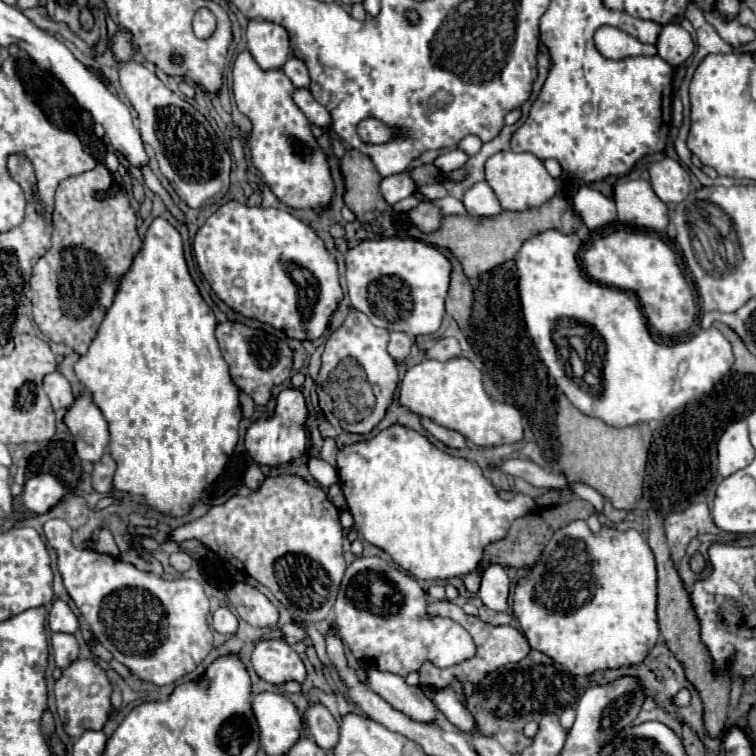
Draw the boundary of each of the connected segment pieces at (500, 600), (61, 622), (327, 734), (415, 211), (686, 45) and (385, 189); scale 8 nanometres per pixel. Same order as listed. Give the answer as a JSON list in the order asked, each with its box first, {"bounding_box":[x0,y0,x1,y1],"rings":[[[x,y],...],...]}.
[{"bounding_box":[477,565,509,611],"rings":[[[491,565],[483,571],[481,589],[477,597],[493,611],[507,611],[509,601],[509,577],[501,565]]]},{"bounding_box":[49,601,79,633],"rings":[[[55,601],[49,611],[49,627],[53,633],[75,633],[79,621],[65,601]]]},{"bounding_box":[305,703,339,751],"rings":[[[319,703],[309,705],[305,717],[307,717],[307,725],[309,725],[309,731],[315,739],[315,743],[325,751],[333,749],[339,741],[339,725],[337,725],[335,717]]]},{"bounding_box":[407,203,445,233],"rings":[[[419,203],[411,211],[407,211],[411,223],[423,231],[423,233],[433,233],[443,225],[445,213],[435,205],[435,203]]]},{"bounding_box":[657,23,695,67],"rings":[[[669,23],[661,29],[659,39],[657,39],[657,51],[663,61],[667,61],[671,67],[679,67],[693,55],[695,43],[691,35],[679,25],[679,23]]]},{"bounding_box":[381,173,415,205],"rings":[[[399,173],[399,175],[393,175],[393,177],[385,177],[383,183],[381,183],[381,193],[385,197],[385,201],[389,205],[405,199],[405,197],[411,197],[415,193],[415,183],[411,181],[411,177],[407,173]]]}]

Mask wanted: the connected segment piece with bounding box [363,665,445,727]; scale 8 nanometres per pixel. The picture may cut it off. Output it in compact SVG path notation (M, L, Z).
M369 665L363 667L369 677L369 687L381 695L393 709L401 711L413 721L419 723L439 723L443 727L443 719L439 719L435 705L431 699L423 693L421 687L405 685L403 677L397 677L393 673L385 673L379 669L371 669Z

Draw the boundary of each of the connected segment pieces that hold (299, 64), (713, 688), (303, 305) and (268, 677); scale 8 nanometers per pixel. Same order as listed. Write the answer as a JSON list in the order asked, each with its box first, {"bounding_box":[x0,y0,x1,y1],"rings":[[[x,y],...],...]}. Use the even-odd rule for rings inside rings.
[{"bounding_box":[283,57,309,89],"rings":[[[297,57],[287,59],[287,63],[283,65],[283,73],[291,79],[291,83],[297,89],[299,87],[309,87],[309,73],[307,73],[307,67],[301,59],[297,59]]]},{"bounding_box":[649,529,729,739],"rings":[[[649,529],[649,547],[655,553],[657,559],[657,575],[659,575],[659,599],[657,599],[657,619],[659,619],[659,629],[665,637],[665,643],[669,651],[677,657],[677,661],[685,669],[685,677],[689,683],[697,689],[701,701],[703,701],[703,725],[705,733],[711,739],[717,739],[723,733],[725,719],[727,719],[727,707],[729,707],[729,675],[723,673],[721,677],[713,677],[711,673],[711,661],[705,645],[701,643],[699,637],[699,625],[697,617],[693,617],[693,607],[689,605],[689,593],[685,591],[677,569],[671,561],[669,555],[669,545],[665,539],[663,529]]]},{"bounding_box":[193,201,343,339],"rings":[[[229,201],[223,207],[219,207],[197,231],[193,249],[203,277],[227,307],[231,307],[235,313],[241,313],[247,319],[257,319],[283,331],[289,339],[319,339],[325,333],[331,317],[335,315],[339,303],[343,301],[337,259],[329,253],[321,237],[305,221],[297,219],[285,209],[247,207],[243,203]],[[289,265],[301,265],[303,269],[309,269],[309,273],[313,273],[313,283],[307,285],[307,295],[299,295],[297,283],[293,281],[293,277],[289,277]]]},{"bounding_box":[251,639,307,685],"rings":[[[281,639],[259,641],[253,649],[251,661],[257,675],[271,685],[283,685],[287,681],[303,683],[307,677],[301,657]]]}]

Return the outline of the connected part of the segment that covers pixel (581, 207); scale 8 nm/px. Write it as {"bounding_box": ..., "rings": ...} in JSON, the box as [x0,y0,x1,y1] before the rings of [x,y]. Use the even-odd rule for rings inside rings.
{"bounding_box":[573,187,617,231],"rings":[[[581,187],[577,191],[573,197],[573,209],[577,209],[589,231],[599,231],[617,223],[615,201],[607,199],[603,193],[591,187]]]}

